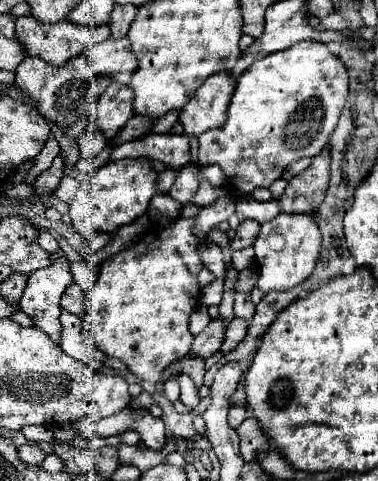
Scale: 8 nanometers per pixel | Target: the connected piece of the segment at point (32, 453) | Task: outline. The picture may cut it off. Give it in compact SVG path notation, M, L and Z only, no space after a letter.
M25 443L17 449L19 453L19 459L27 465L41 465L43 459L45 459L45 453L35 445L35 443Z

